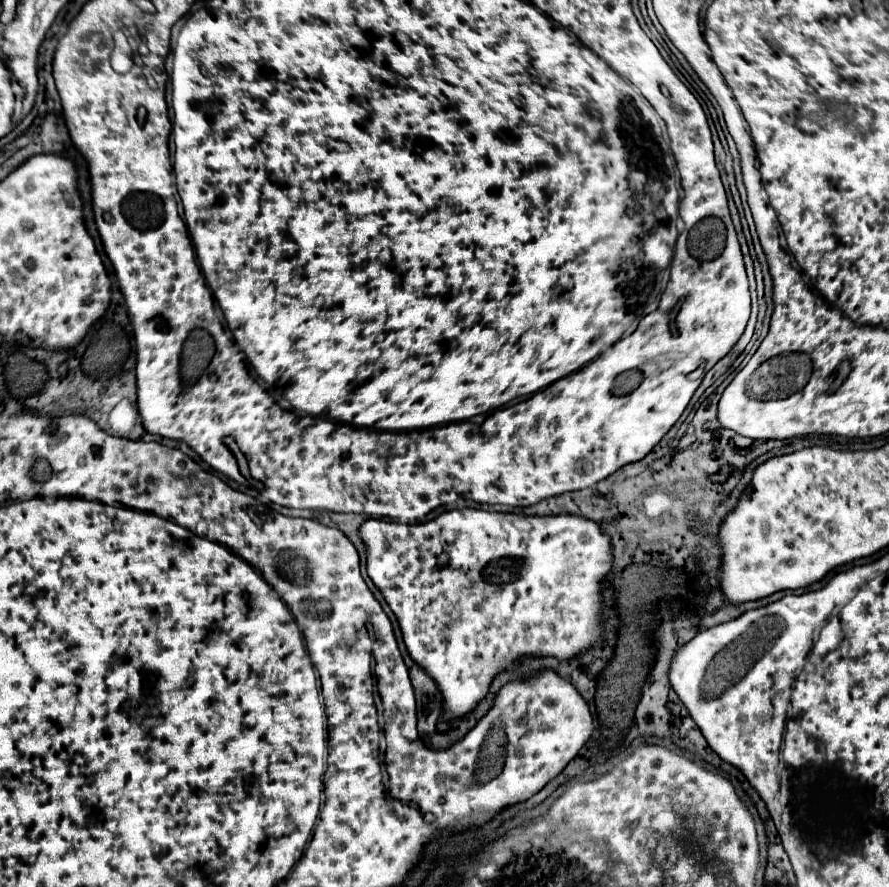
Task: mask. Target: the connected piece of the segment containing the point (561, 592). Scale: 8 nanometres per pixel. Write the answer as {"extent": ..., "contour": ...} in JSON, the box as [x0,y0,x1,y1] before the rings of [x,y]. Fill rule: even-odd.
{"extent":[361,509,611,731],"contour":[[[451,509],[435,517],[433,521],[421,525],[403,525],[393,521],[379,521],[369,519],[361,525],[361,539],[367,547],[367,573],[371,581],[381,589],[387,605],[397,615],[403,641],[407,651],[415,663],[419,663],[437,683],[443,695],[445,717],[439,721],[437,729],[447,731],[447,717],[463,717],[475,709],[477,701],[481,701],[487,691],[491,679],[503,671],[505,667],[513,665],[523,655],[551,655],[555,659],[569,659],[579,655],[581,651],[589,649],[591,645],[601,641],[601,581],[611,569],[611,541],[599,529],[595,521],[575,517],[575,515],[557,515],[557,517],[527,517],[527,515],[513,515],[513,513],[495,513],[495,511],[481,511],[481,509]]]}

